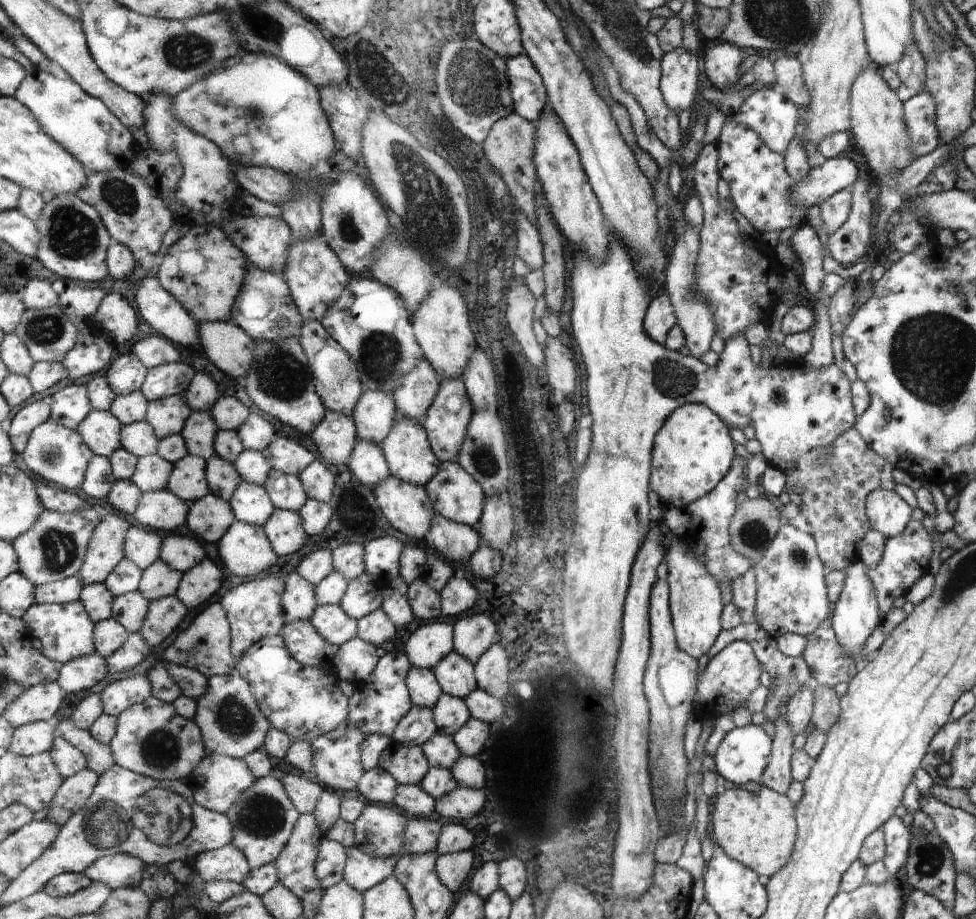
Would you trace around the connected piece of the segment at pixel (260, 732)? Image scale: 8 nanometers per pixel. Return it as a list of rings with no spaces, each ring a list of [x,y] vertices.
[[[237,671],[233,674],[210,678],[207,697],[202,698],[195,722],[203,728],[204,743],[209,754],[229,755],[244,759],[249,753],[262,749],[266,734],[271,731],[271,722],[259,710],[250,684]]]

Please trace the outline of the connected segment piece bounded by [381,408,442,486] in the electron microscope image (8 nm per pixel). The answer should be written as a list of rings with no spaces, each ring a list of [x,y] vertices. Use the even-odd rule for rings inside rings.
[[[398,408],[395,410],[390,433],[384,438],[381,446],[386,456],[387,466],[390,468],[390,474],[416,485],[426,486],[438,473],[439,466],[442,464],[431,450],[427,432],[422,423],[407,418]]]

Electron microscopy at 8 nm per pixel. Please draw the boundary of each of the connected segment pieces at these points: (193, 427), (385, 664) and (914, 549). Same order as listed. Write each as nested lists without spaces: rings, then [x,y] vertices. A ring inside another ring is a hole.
[[[194,411],[183,431],[191,454],[206,460],[215,457],[219,430],[212,411]]]
[[[394,651],[384,654],[371,676],[352,682],[354,694],[348,700],[349,718],[347,721],[354,723],[364,734],[377,733],[391,738],[399,721],[412,706],[405,682],[411,666],[404,652]]]
[[[911,519],[902,534],[887,538],[881,562],[875,568],[868,568],[867,576],[875,588],[875,598],[878,600],[879,611],[887,615],[893,608],[893,603],[899,596],[907,592],[925,574],[930,573],[930,556],[933,553],[932,538],[928,521]]]

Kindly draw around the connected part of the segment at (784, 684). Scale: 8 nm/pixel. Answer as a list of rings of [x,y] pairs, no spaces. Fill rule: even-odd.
[[[755,621],[750,622],[749,624],[741,624],[731,630],[722,630],[715,645],[698,659],[699,666],[701,668],[706,667],[709,664],[709,661],[712,660],[712,658],[715,658],[729,643],[740,641],[742,639],[751,644],[757,658],[760,660],[760,663],[763,664],[765,671],[770,675],[772,680],[771,686],[774,687],[774,690],[772,690],[772,694],[769,694],[770,698],[767,699],[766,706],[764,706],[764,710],[762,711],[766,716],[767,725],[771,725],[772,723],[776,723],[781,709],[787,705],[787,703],[805,685],[809,684],[809,681],[811,680],[810,668],[806,665],[803,657],[784,656],[784,654],[778,649],[777,637],[771,636]]]

